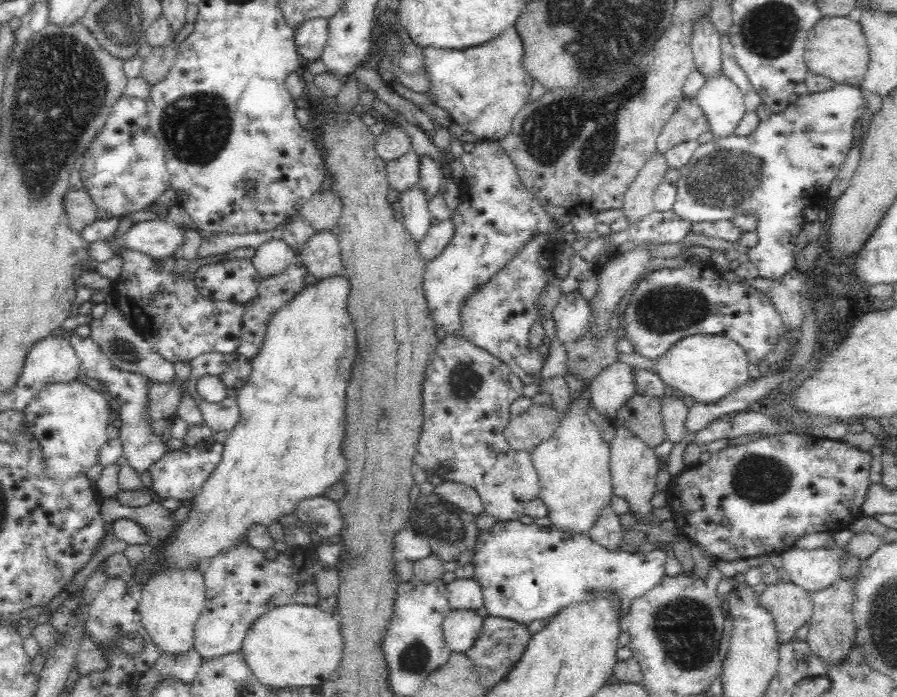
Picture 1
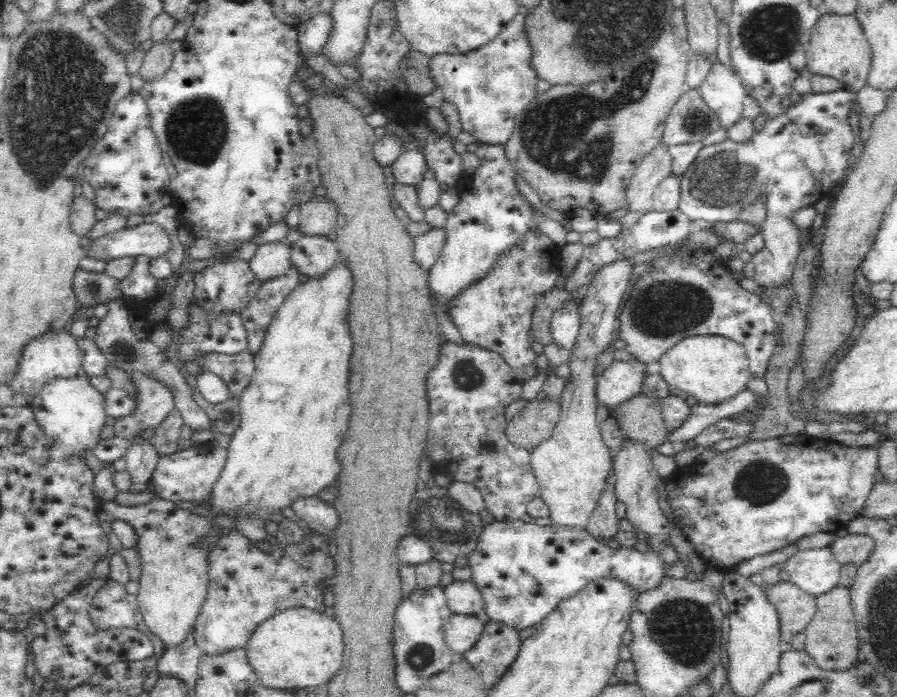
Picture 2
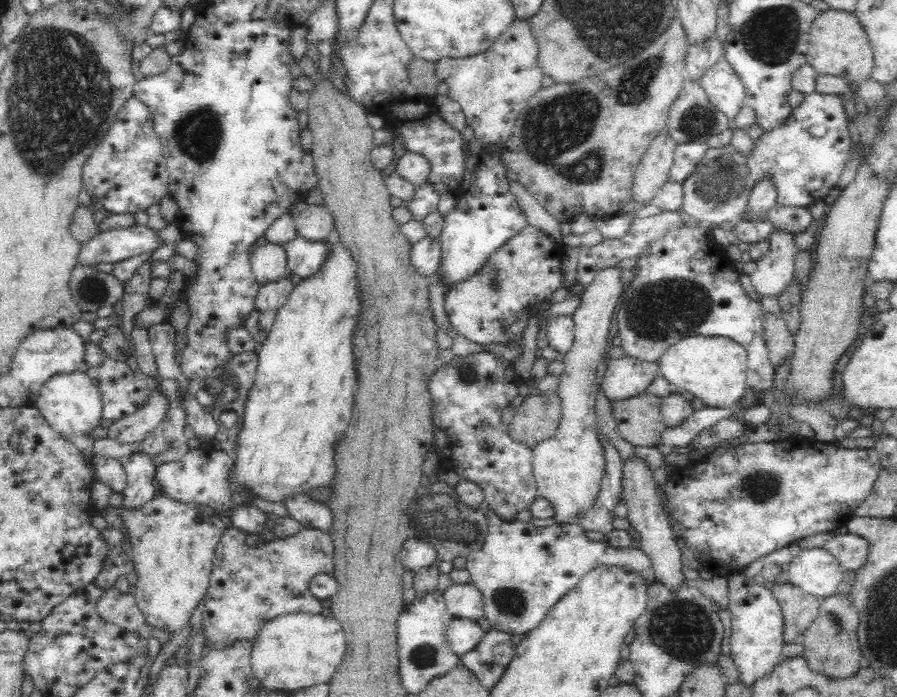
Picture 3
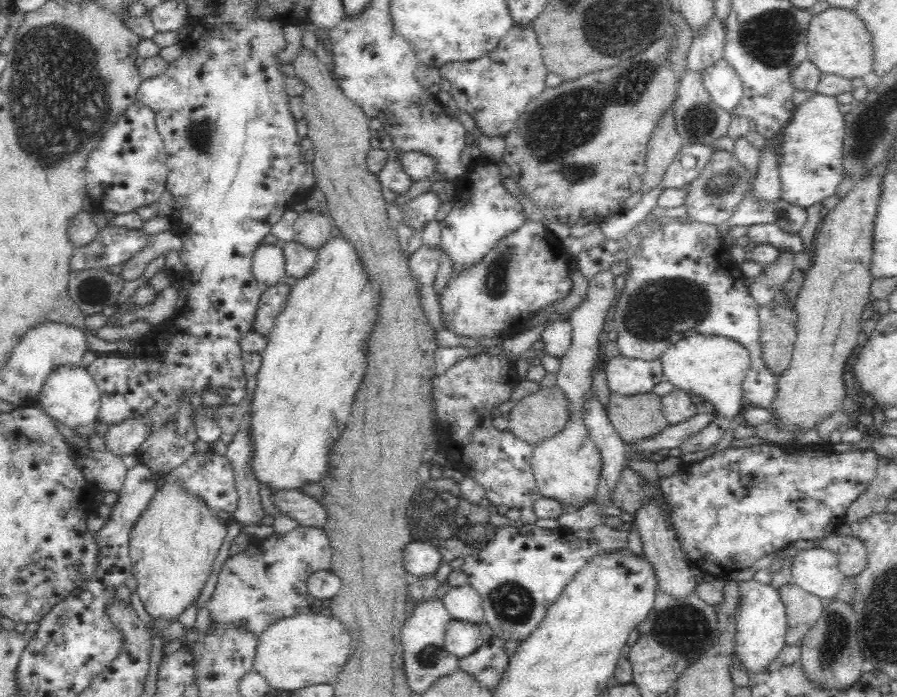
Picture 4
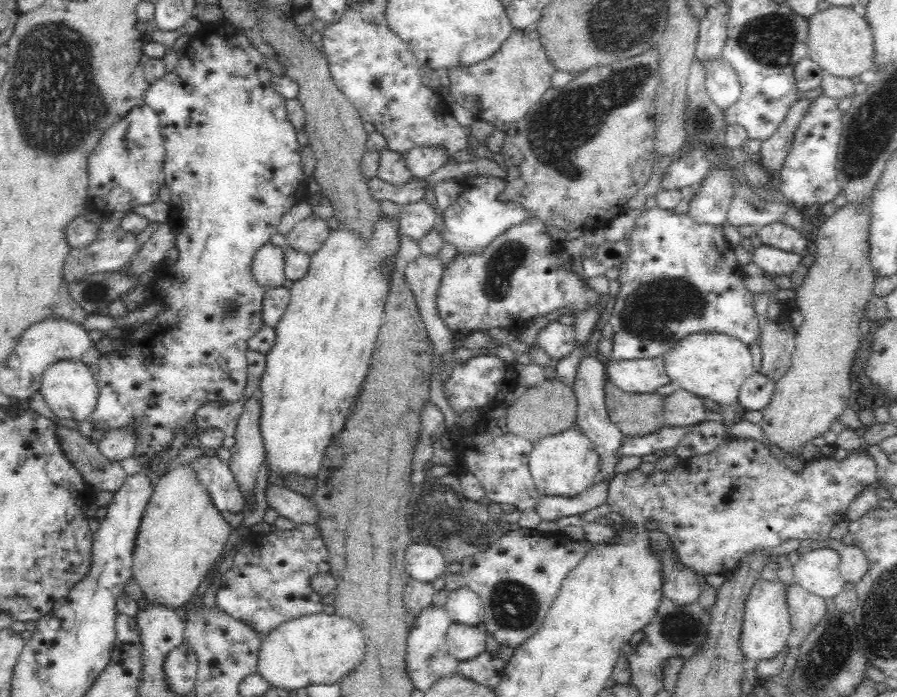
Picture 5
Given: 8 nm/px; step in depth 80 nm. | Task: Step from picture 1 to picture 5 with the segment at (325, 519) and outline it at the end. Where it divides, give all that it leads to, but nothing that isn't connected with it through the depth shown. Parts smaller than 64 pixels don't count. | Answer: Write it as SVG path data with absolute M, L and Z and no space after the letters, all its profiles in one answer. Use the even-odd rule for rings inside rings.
M284 484L268 485L265 490L268 506L279 516L289 518L297 524L316 525L321 519L311 497L304 496Z

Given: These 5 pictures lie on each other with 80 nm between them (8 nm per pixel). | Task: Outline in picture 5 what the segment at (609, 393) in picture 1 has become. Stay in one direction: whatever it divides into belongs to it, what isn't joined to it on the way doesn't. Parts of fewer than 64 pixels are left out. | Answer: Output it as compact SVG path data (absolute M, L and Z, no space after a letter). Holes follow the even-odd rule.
M662 356L653 359L619 360L606 363L607 380L629 393L650 393L671 380Z

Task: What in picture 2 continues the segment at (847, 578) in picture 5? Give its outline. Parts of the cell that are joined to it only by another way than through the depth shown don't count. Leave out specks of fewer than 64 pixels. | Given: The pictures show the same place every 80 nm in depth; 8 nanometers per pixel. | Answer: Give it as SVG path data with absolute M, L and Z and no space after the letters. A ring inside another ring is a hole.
M848 533L845 537L835 538L829 545L841 564L863 564L872 554L875 542L871 536L864 534Z

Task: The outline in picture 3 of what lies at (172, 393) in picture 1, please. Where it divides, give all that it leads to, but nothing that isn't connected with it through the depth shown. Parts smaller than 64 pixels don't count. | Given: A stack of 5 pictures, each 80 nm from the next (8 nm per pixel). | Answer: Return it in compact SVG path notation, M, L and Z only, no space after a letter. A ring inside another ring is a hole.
M160 390L151 392L147 402L139 411L130 416L113 421L108 427L108 437L122 442L134 442L143 438L154 430L164 418L169 408L169 400Z

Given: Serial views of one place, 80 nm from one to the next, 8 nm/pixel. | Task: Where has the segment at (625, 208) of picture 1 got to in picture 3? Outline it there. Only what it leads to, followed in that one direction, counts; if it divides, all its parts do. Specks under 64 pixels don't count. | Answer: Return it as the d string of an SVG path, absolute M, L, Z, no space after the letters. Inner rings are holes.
M664 129L657 134L652 146L646 150L635 172L634 182L631 183L631 199L639 206L650 204L657 189L669 180L676 146L675 140Z

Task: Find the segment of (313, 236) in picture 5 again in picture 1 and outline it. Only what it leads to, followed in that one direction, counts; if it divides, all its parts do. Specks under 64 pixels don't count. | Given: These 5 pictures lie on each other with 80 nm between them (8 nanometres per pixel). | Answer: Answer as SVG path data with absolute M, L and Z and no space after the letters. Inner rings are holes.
M331 189L316 190L299 210L300 217L316 228L316 231L331 231L341 218L343 203Z

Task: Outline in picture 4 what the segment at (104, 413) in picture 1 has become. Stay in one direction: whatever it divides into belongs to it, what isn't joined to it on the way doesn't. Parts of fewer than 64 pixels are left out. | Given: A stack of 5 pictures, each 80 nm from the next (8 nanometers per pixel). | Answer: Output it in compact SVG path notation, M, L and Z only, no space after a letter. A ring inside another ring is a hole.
M64 365L56 368L45 378L37 400L40 408L54 422L61 422L71 429L76 429L80 426L91 426L97 420L101 394L87 368Z

